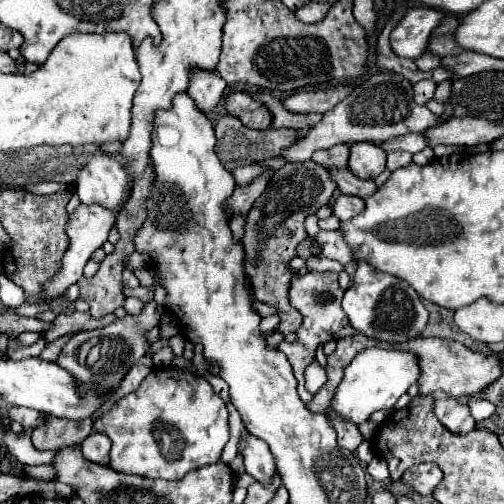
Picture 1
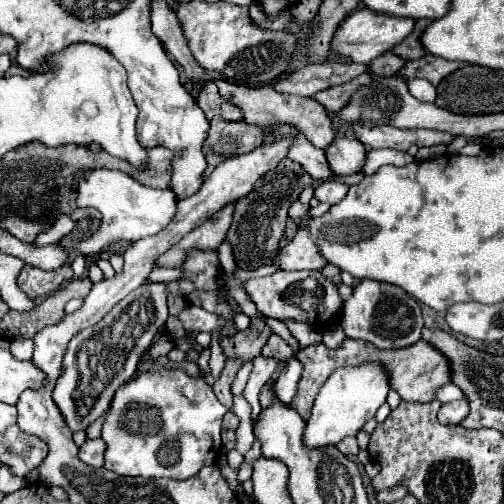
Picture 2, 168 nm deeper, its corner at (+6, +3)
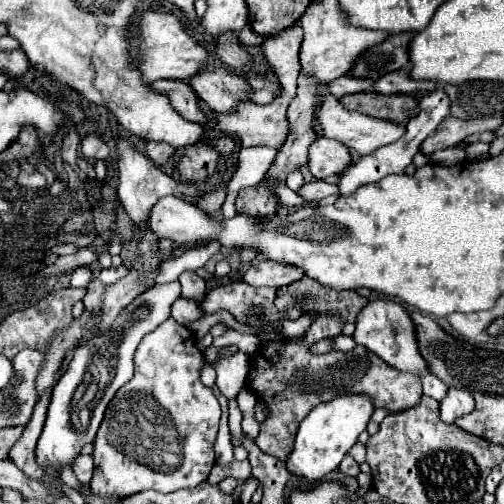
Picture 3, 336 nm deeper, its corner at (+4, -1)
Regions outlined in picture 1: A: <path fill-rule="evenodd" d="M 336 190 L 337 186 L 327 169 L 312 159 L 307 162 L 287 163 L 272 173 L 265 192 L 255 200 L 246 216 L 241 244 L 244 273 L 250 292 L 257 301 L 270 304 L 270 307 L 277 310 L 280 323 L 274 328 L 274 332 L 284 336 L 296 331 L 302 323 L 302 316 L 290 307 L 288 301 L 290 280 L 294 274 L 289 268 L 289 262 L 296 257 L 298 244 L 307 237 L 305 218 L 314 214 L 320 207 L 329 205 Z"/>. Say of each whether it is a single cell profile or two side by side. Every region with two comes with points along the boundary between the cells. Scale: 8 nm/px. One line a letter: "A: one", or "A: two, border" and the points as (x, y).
A: one

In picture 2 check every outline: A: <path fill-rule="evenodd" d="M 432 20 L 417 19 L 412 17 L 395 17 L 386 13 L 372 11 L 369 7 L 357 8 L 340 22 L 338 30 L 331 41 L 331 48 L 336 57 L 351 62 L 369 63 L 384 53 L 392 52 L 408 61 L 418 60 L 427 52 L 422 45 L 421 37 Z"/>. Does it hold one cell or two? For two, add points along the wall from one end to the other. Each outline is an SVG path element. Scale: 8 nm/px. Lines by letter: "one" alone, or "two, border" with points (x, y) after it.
A: two, border (415, 20), (412, 30), (391, 51)

